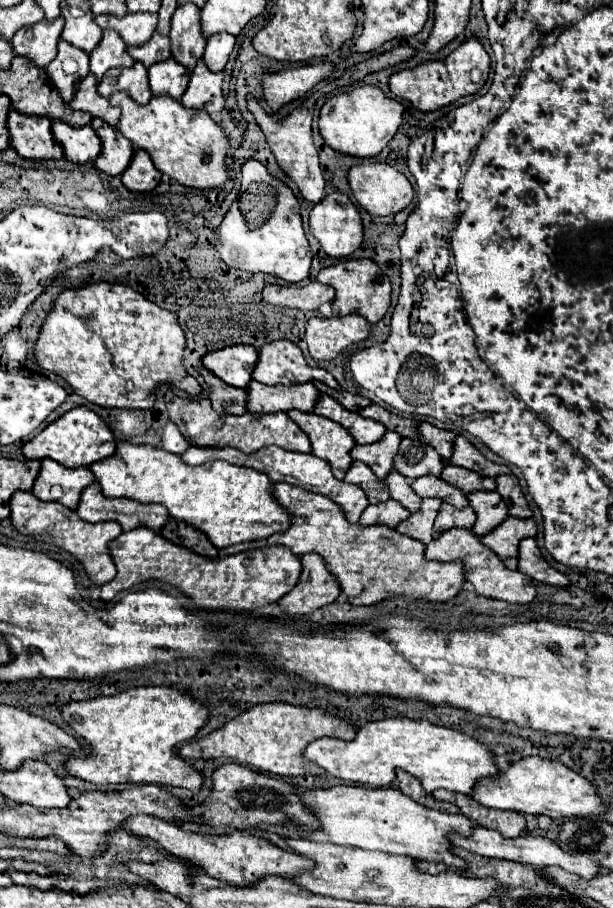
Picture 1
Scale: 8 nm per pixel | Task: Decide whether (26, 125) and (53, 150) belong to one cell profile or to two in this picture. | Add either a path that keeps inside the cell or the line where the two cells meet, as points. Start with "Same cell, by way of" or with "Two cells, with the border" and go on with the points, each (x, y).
Same cell, by way of (31, 134), (45, 149)

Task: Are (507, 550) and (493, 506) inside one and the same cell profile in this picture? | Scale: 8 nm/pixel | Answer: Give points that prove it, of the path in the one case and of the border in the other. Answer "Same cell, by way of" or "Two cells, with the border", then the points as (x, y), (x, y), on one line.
Two cells, with the border (480, 537), (485, 536), (488, 532), (493, 532), (494, 528), (504, 522), (509, 515)

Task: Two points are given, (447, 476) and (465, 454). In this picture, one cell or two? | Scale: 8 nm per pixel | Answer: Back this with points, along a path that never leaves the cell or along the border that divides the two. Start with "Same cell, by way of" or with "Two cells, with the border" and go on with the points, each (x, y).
Two cells, with the border (447, 462), (448, 464), (454, 466), (461, 466), (462, 468), (472, 470), (472, 472), (477, 472), (478, 474), (480, 474), (480, 476), (495, 479)

